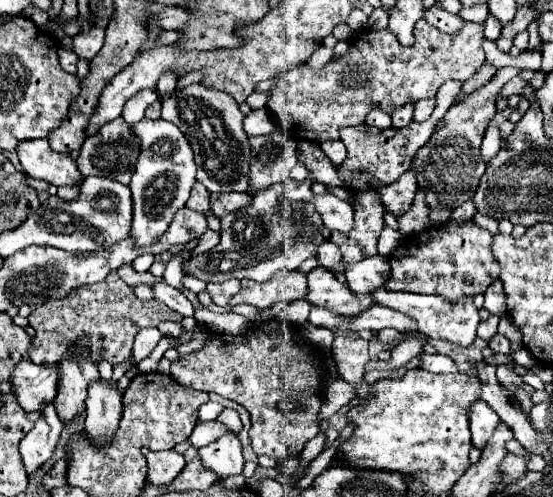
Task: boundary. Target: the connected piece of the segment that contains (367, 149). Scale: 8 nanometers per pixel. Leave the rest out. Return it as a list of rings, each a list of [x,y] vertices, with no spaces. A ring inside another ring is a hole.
[[[446,81],[438,89],[438,95],[436,95],[438,105],[436,105],[432,117],[424,123],[410,121],[404,129],[396,129],[396,131],[394,129],[376,129],[376,127],[370,127],[370,125],[358,125],[358,127],[342,129],[340,141],[348,149],[348,157],[342,163],[342,169],[366,169],[372,175],[374,175],[374,169],[376,169],[376,175],[380,175],[380,177],[382,177],[382,173],[378,173],[378,169],[396,169],[398,177],[400,177],[404,171],[408,171],[410,161],[416,155],[416,151],[430,139],[430,135],[434,133],[434,127],[442,121],[444,113],[450,109],[456,95],[460,93],[460,87],[462,87],[460,81]]]

